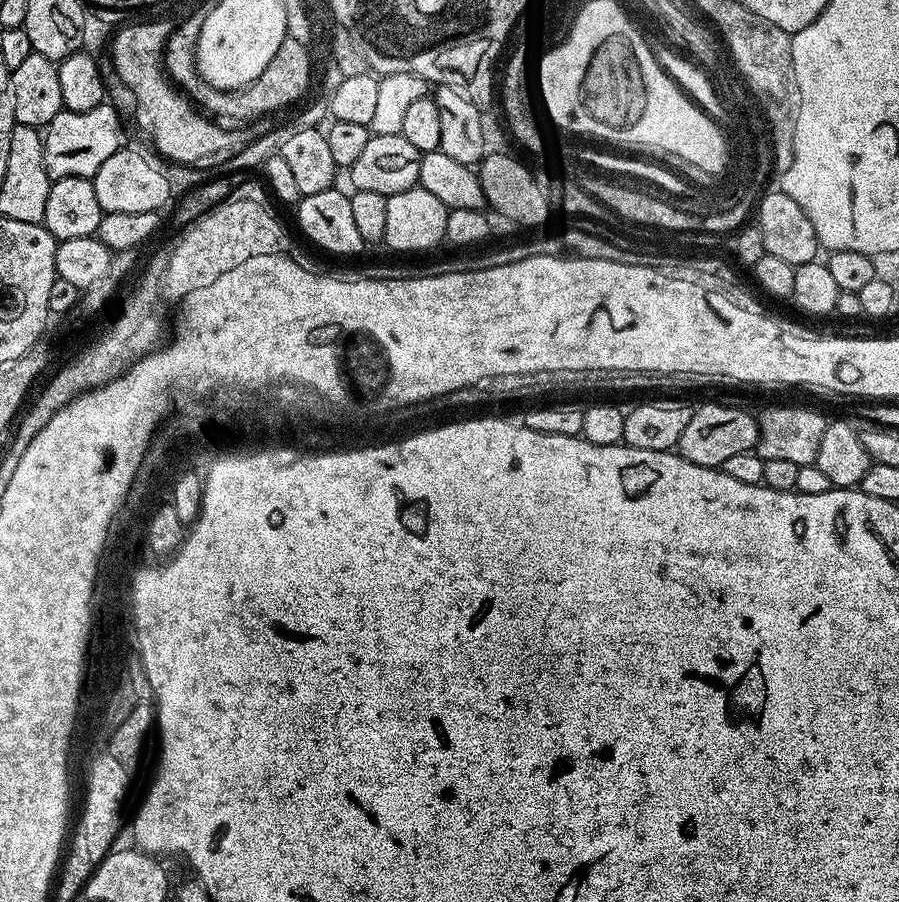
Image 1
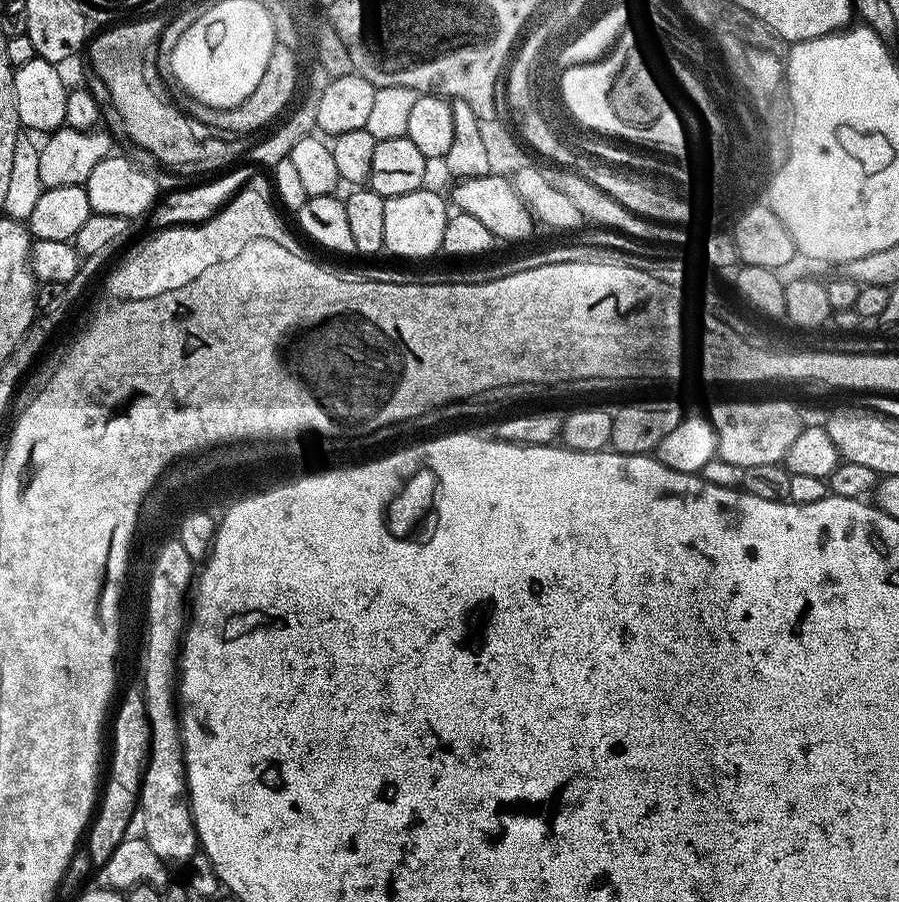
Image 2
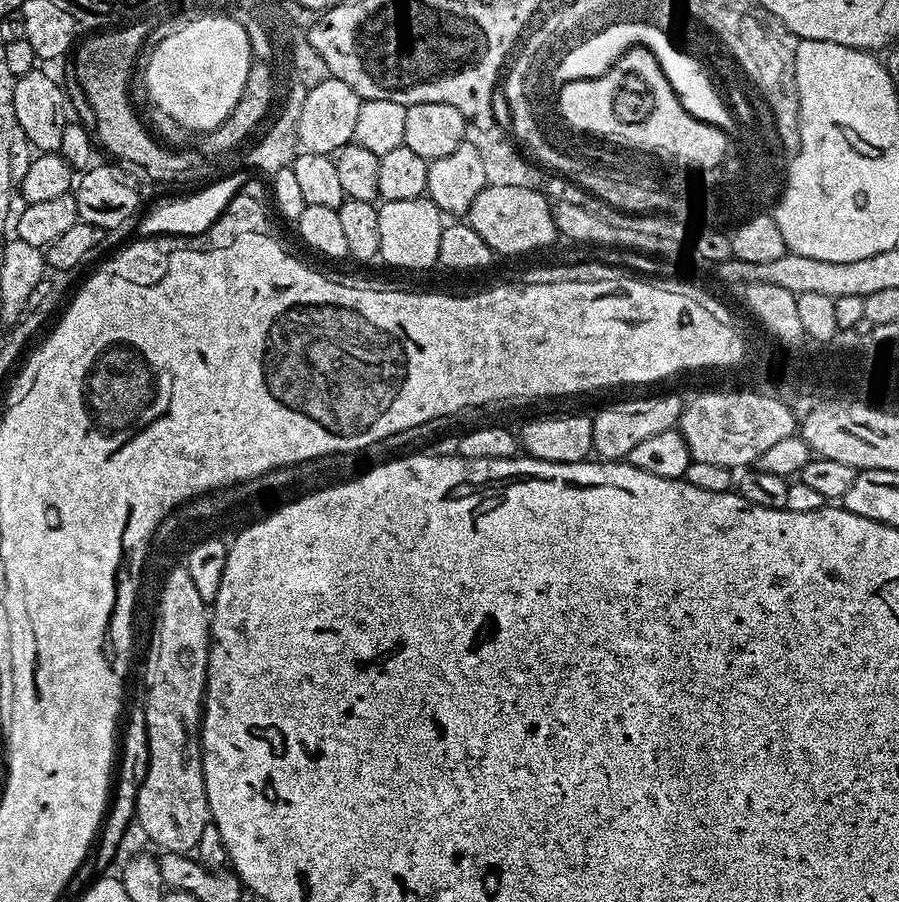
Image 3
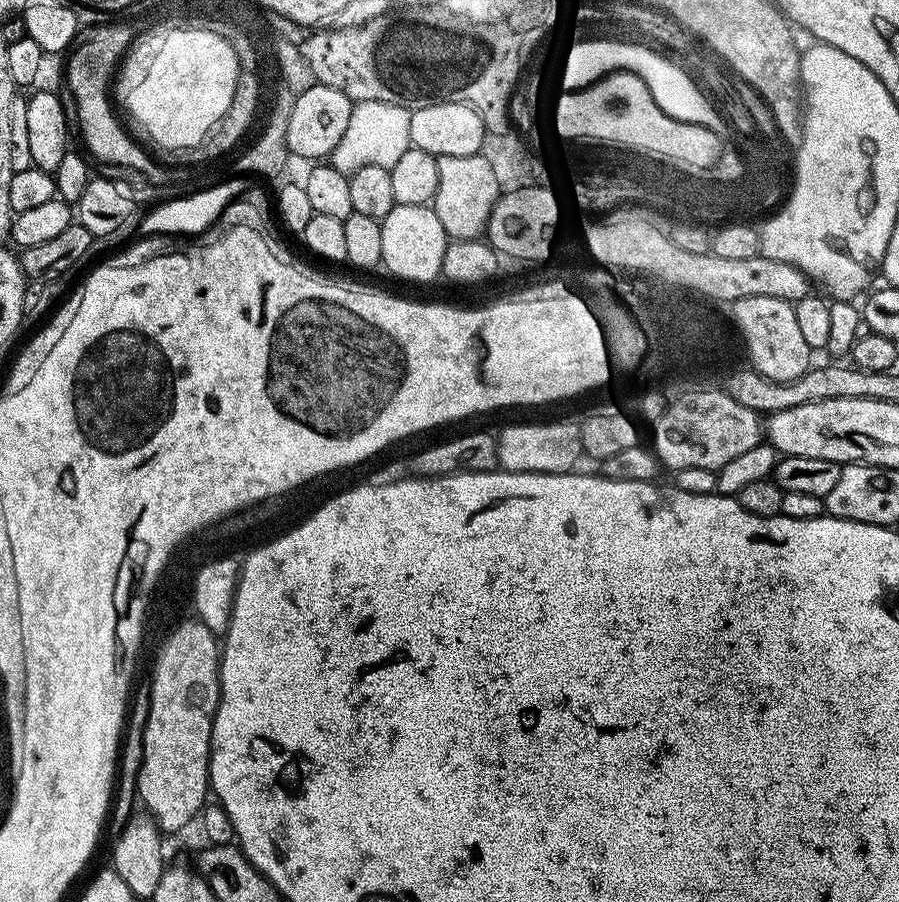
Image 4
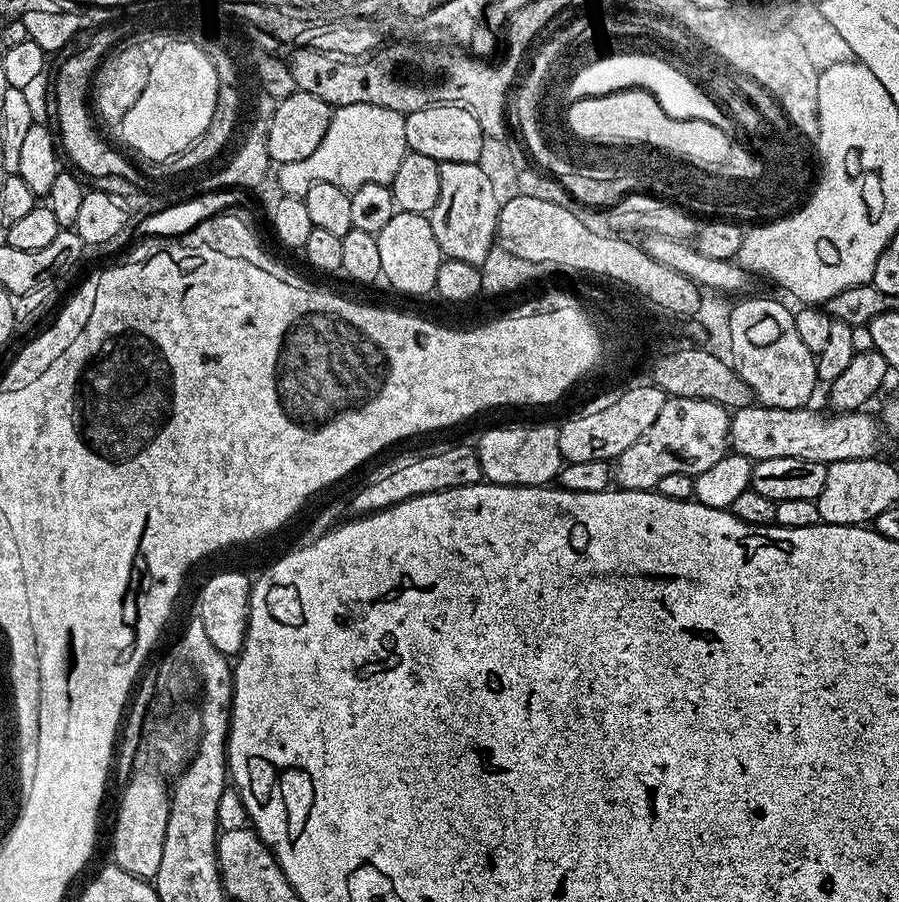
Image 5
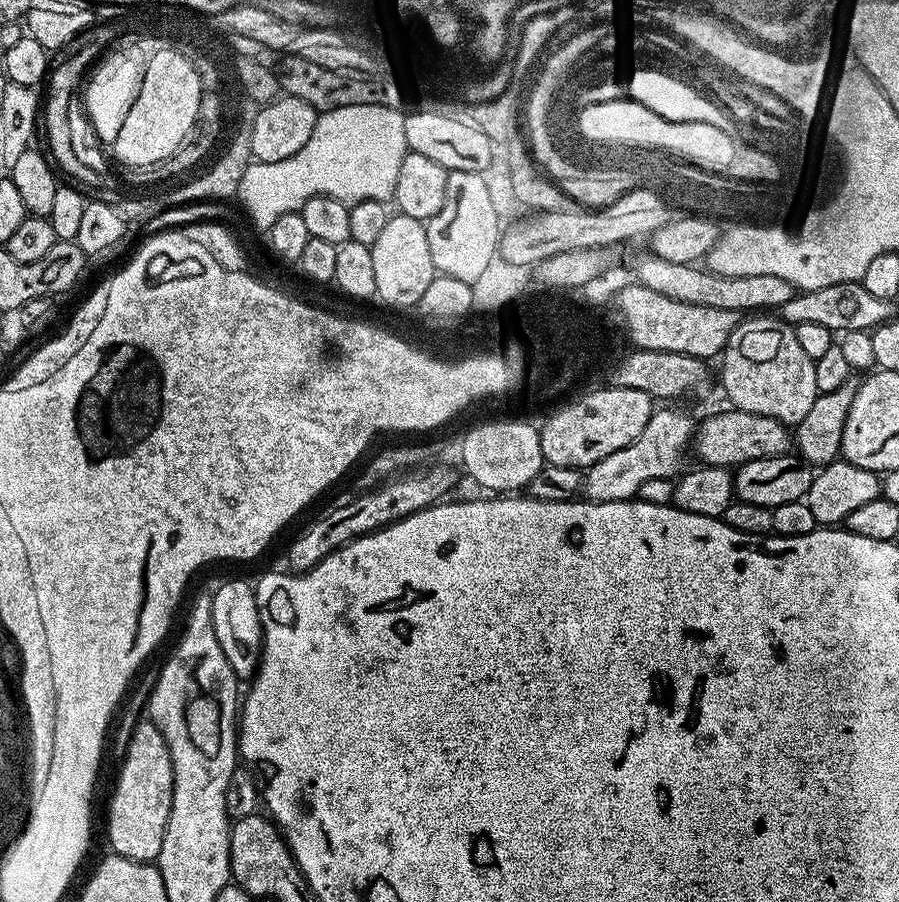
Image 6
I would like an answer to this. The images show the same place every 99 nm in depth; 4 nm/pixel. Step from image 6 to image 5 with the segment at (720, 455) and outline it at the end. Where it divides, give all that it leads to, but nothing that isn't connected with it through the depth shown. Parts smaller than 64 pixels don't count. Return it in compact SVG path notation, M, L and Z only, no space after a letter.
M755 402L745 408L737 408L731 413L728 426L728 439L731 451L742 454L753 462L770 458L806 458L810 462L822 462L829 465L843 460L871 460L880 448L882 428L875 415L867 416L867 411L838 412L823 416L820 412L811 412L811 407L803 408L765 408Z

